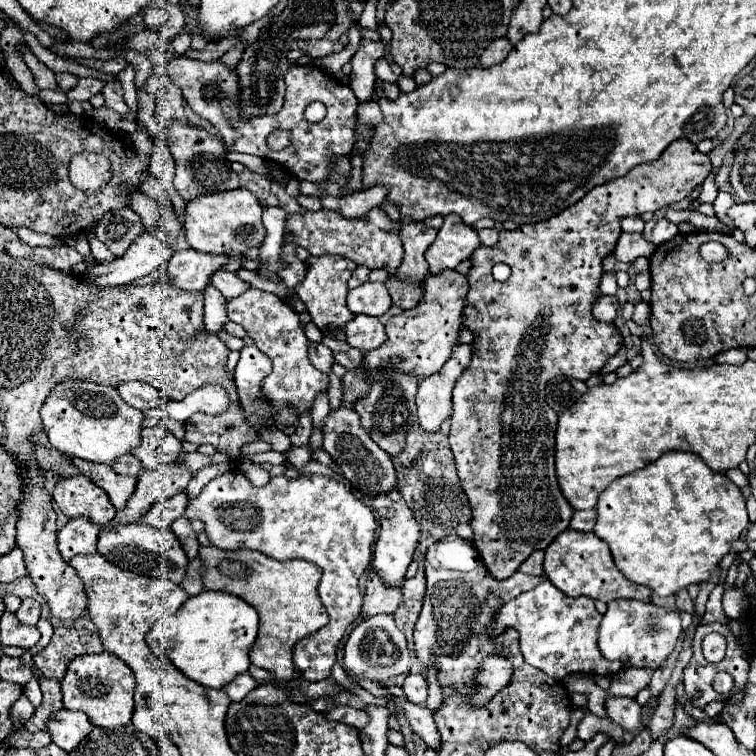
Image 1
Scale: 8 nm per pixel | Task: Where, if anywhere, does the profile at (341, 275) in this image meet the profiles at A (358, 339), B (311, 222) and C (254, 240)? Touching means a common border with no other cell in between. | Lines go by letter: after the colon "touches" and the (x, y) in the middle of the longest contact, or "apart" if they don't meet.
A: touches (344, 327)
B: touches (338, 255)
C: apart

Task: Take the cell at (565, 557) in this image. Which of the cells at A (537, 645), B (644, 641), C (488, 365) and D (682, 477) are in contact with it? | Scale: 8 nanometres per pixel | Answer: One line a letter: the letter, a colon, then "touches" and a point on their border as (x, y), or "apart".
A: touches (566, 594)
B: touches (629, 598)
C: touches (555, 537)
D: touches (618, 568)

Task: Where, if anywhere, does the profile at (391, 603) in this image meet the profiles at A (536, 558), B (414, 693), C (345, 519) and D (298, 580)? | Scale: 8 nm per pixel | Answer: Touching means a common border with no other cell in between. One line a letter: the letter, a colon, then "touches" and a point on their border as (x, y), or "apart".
A: apart
B: apart
C: touches (362, 602)
D: apart

